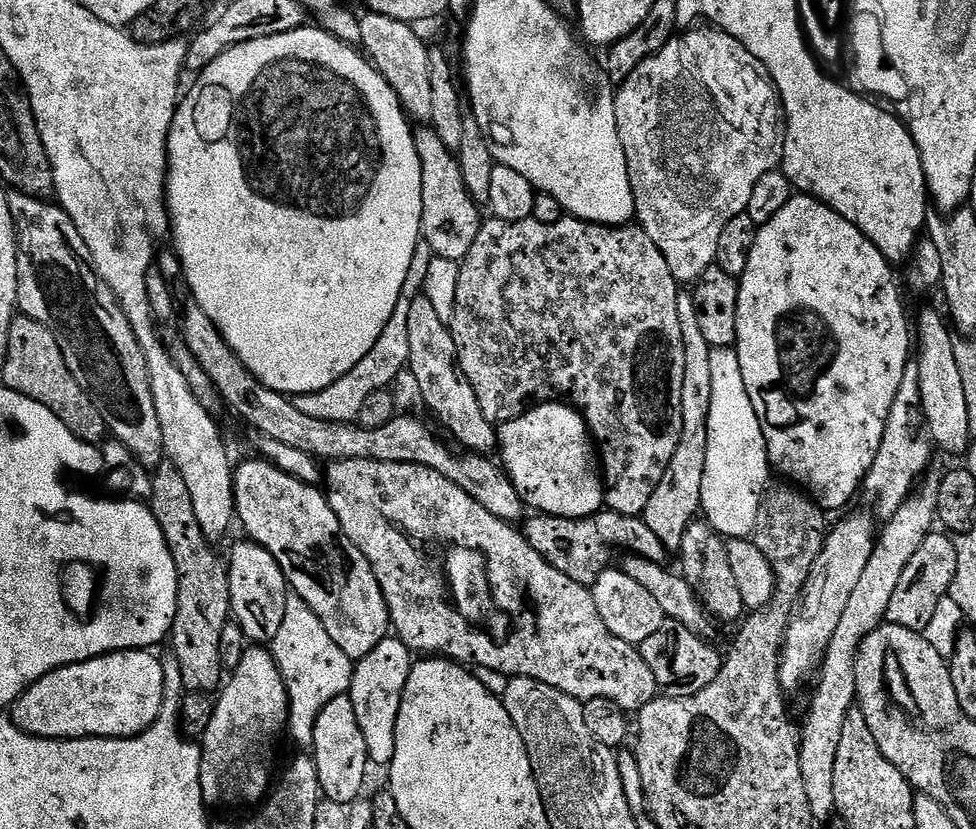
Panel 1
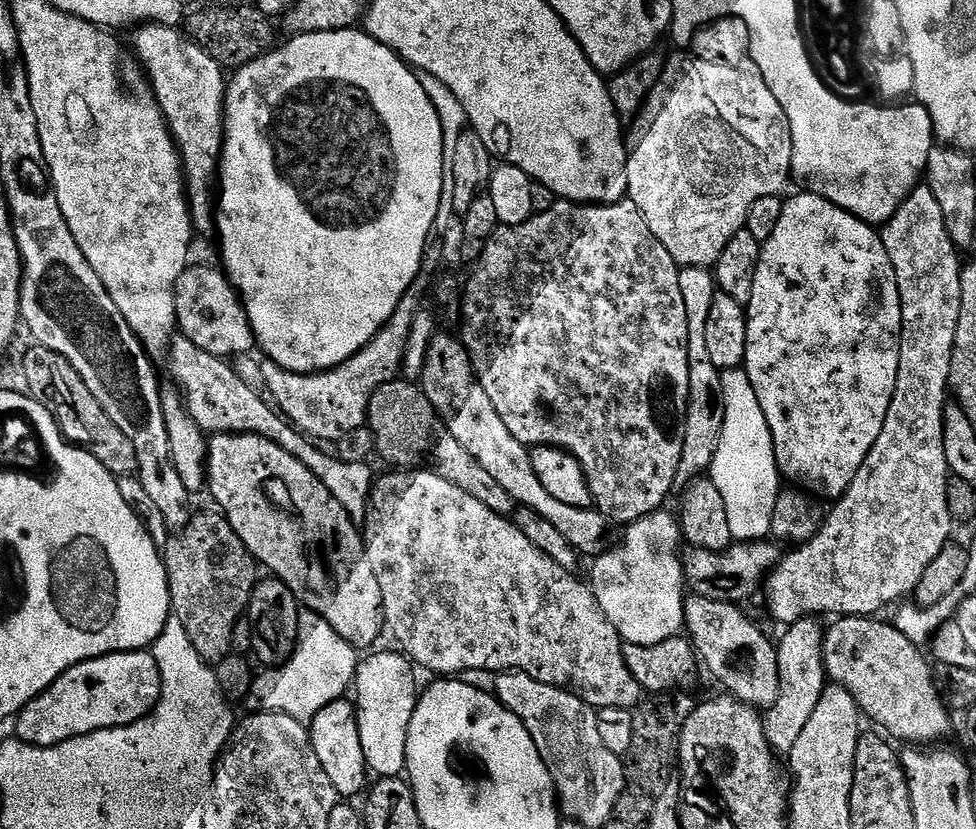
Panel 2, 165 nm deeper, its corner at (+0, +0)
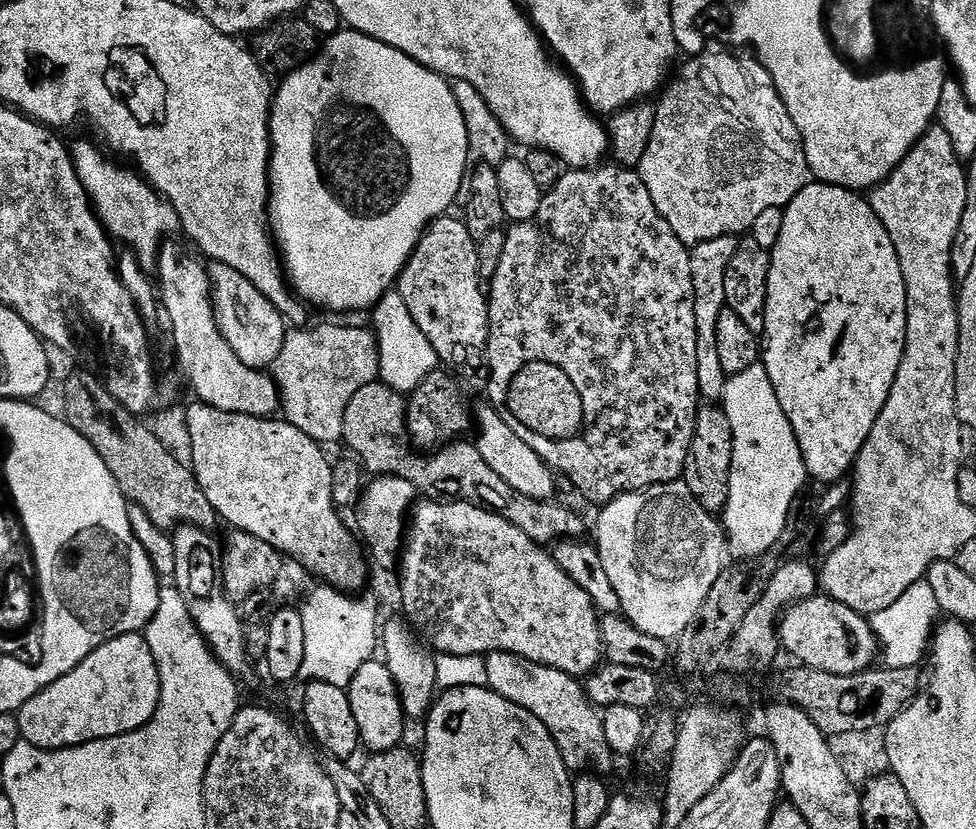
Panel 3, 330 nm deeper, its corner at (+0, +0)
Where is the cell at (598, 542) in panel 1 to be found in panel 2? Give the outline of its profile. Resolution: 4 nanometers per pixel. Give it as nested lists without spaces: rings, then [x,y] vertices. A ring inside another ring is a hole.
[[[772,538],[733,542],[720,552],[689,547],[682,556],[687,591],[714,602],[743,605],[743,600],[750,599],[759,588],[761,591],[765,587],[768,576],[780,561],[782,549],[779,547],[781,545]]]

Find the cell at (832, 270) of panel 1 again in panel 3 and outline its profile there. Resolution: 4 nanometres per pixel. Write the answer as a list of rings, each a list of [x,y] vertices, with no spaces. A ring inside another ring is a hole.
[[[819,182],[805,184],[802,191],[784,209],[782,234],[778,234],[778,242],[770,249],[772,261],[764,307],[762,363],[774,386],[774,394],[778,394],[778,402],[794,430],[809,477],[813,481],[816,479],[821,486],[843,481],[851,473],[856,463],[856,455],[862,450],[866,438],[870,438],[870,430],[874,430],[874,422],[878,422],[878,414],[882,414],[882,406],[886,406],[890,398],[890,390],[894,386],[894,378],[898,378],[898,366],[902,366],[902,354],[906,350],[906,306],[908,303],[902,266],[898,262],[894,242],[890,242],[890,234],[886,234],[882,222],[874,214],[871,203],[865,197],[863,200],[860,196],[863,195],[859,191],[833,184]]]

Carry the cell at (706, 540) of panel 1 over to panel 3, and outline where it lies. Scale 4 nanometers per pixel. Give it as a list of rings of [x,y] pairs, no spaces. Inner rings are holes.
[[[704,406],[696,417],[696,429],[690,442],[682,483],[690,486],[690,494],[709,514],[723,513],[730,498],[732,469],[732,431],[723,407]]]

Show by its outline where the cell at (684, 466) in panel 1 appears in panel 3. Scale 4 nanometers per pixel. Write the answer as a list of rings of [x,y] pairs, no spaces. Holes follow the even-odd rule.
[[[723,236],[697,244],[691,249],[690,274],[694,278],[694,322],[698,334],[698,396],[704,402],[723,401],[724,387],[729,377],[722,370],[722,361],[718,358],[718,314],[726,311],[726,266],[730,266],[730,258],[734,258],[737,247],[737,237]]]

